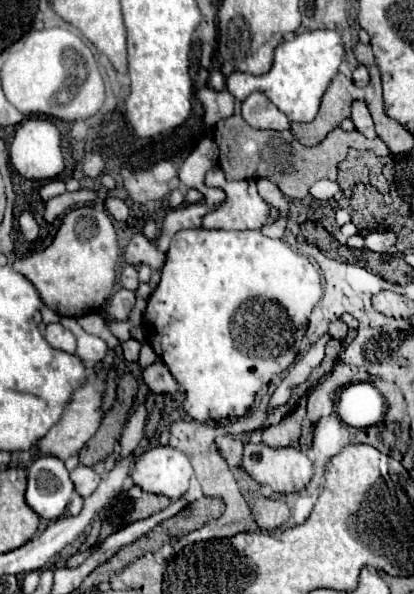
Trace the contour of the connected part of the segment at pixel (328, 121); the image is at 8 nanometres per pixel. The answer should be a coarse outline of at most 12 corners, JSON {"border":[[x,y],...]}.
{"border":[[337,74],[313,122],[291,126],[305,144],[319,144],[351,118],[357,86]]}

